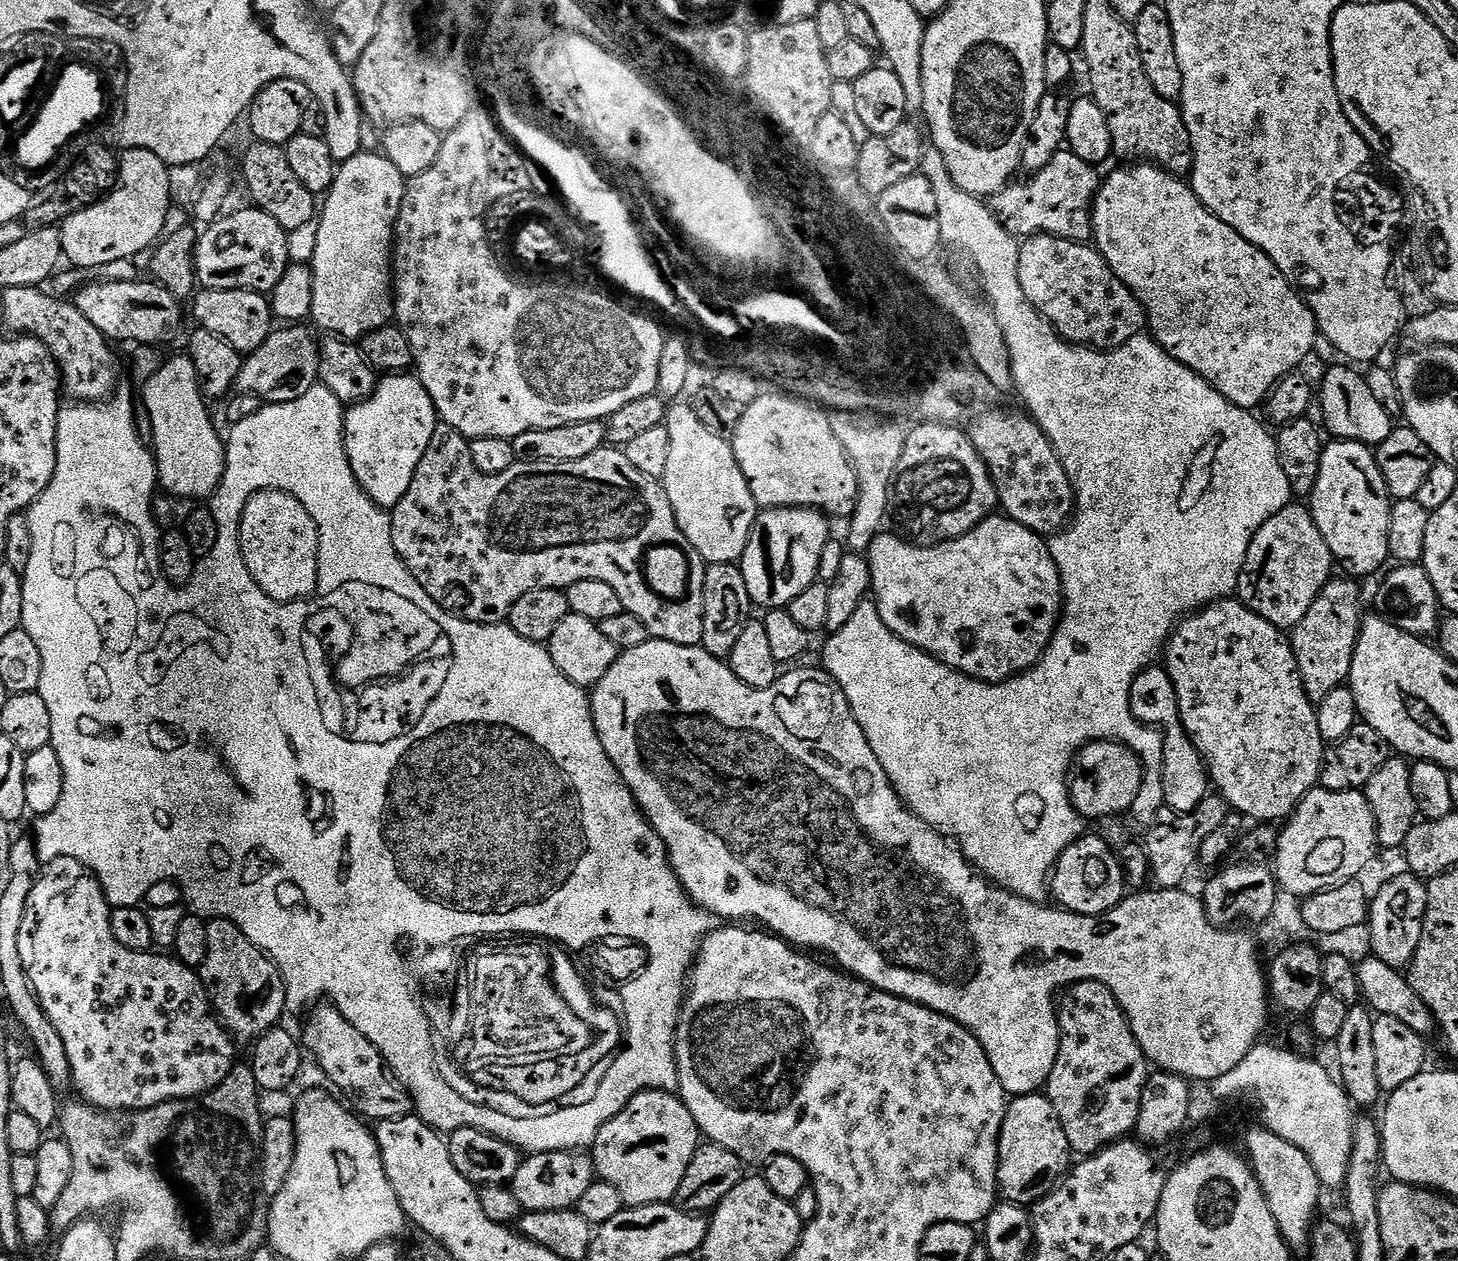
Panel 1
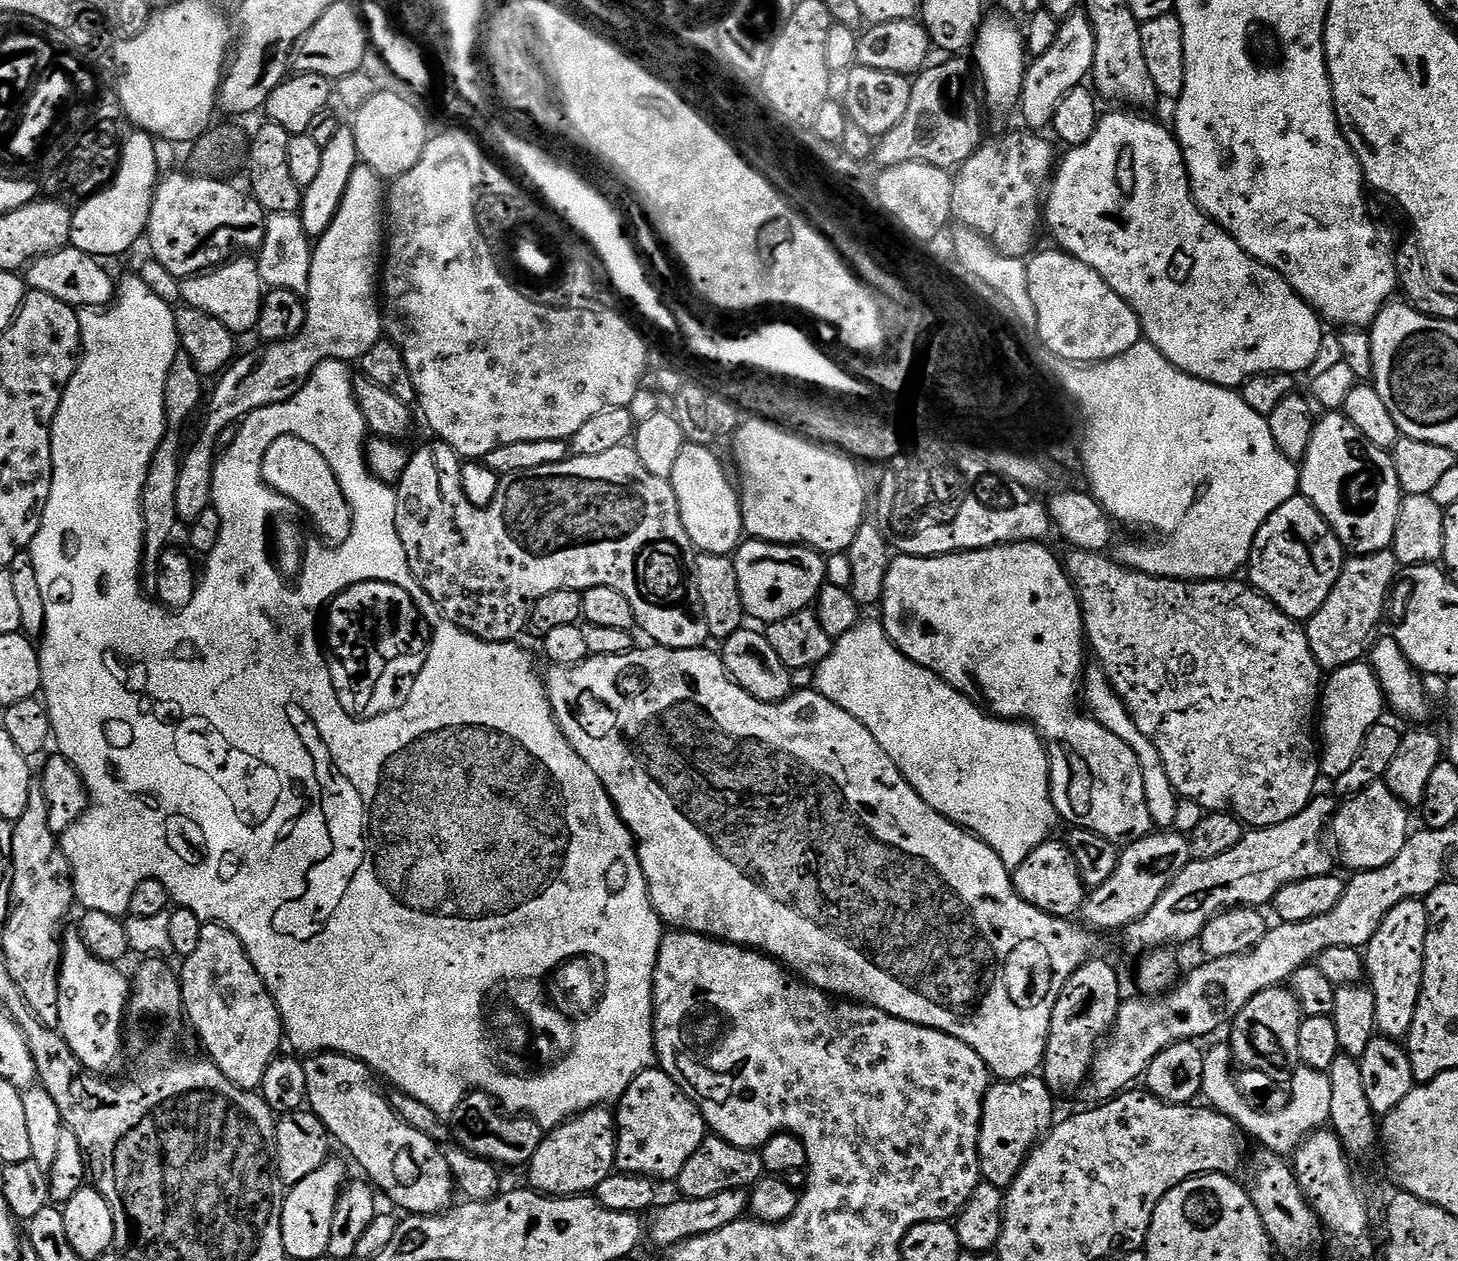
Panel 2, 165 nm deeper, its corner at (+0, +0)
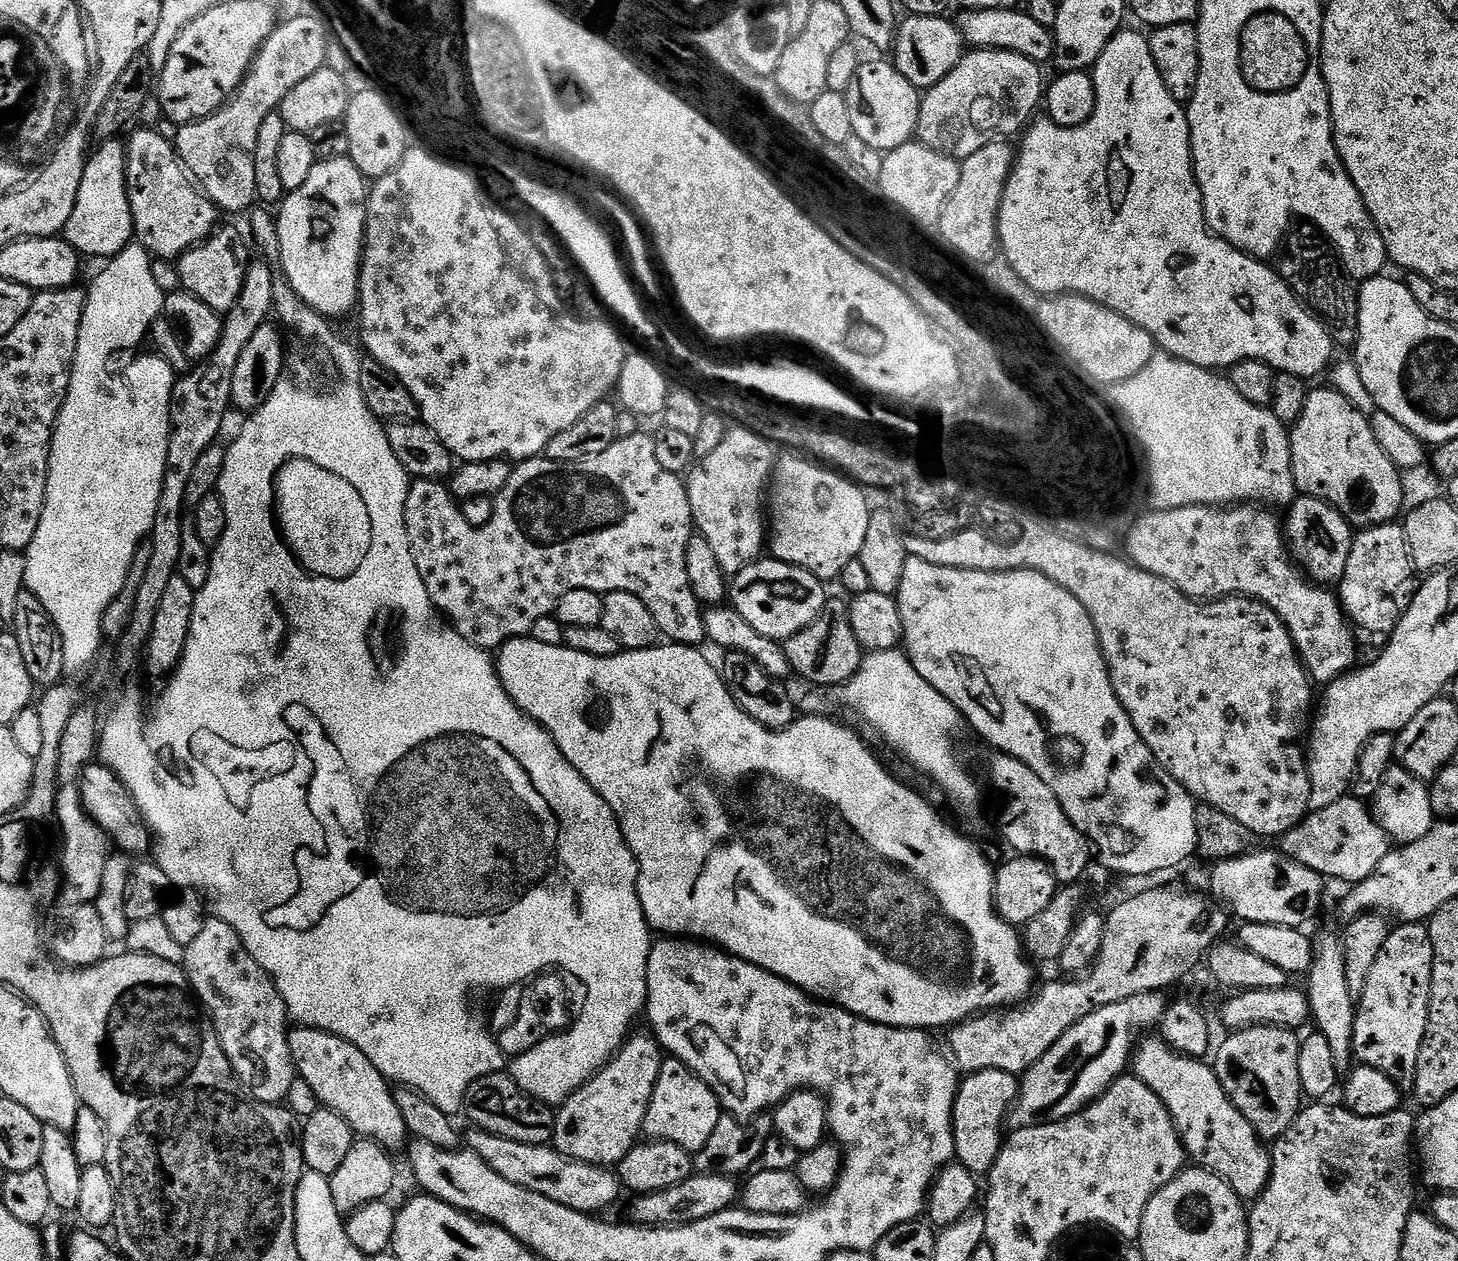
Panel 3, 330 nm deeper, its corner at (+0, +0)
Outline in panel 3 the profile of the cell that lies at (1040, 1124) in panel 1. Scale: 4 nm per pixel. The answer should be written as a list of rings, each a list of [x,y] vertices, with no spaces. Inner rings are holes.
[[[982,1070],[965,1075],[954,1102],[954,1146],[956,1160],[978,1178],[987,1177],[998,1162],[998,1154],[1006,1139],[1006,1121],[1009,1111],[1020,1092],[1020,1080],[1011,1072]]]

